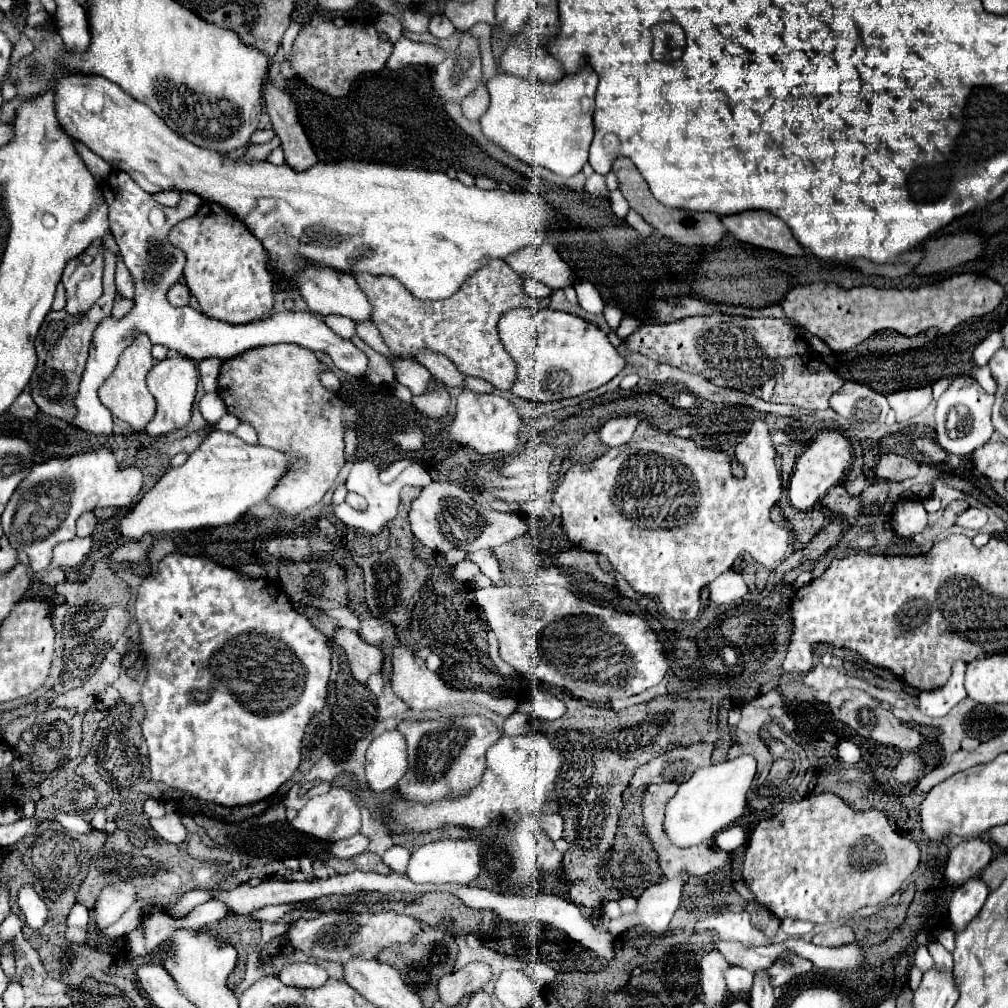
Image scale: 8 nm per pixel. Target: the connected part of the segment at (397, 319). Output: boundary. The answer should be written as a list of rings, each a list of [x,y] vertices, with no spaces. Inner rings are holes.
[[[490,260],[478,276],[472,276],[468,284],[464,284],[462,292],[442,302],[414,298],[394,276],[372,276],[368,272],[352,272],[352,276],[366,294],[372,306],[372,320],[394,356],[416,360],[420,352],[438,352],[448,356],[466,376],[484,378],[500,390],[512,388],[518,368],[498,336],[498,320],[516,308],[530,308],[536,312],[548,304],[546,300],[526,296],[524,278],[504,260]]]

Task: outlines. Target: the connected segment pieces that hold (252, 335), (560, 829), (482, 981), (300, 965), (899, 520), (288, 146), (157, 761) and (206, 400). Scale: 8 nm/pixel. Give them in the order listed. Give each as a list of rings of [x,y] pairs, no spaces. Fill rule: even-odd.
[[[110,172],[108,178],[102,184],[102,196],[108,204],[108,220],[110,220],[110,230],[116,236],[116,242],[120,246],[122,258],[130,274],[134,276],[136,284],[136,296],[134,296],[134,308],[122,318],[114,320],[112,316],[102,320],[102,326],[94,332],[94,340],[90,346],[90,358],[86,364],[86,370],[82,374],[82,384],[80,392],[76,396],[76,408],[78,416],[74,420],[74,426],[80,430],[96,432],[96,430],[106,430],[106,434],[112,434],[112,414],[102,406],[98,400],[96,392],[102,386],[102,382],[114,372],[116,360],[120,352],[132,344],[134,336],[148,334],[152,344],[162,344],[166,348],[172,348],[180,352],[182,356],[190,356],[196,360],[204,358],[220,358],[228,360],[232,356],[238,356],[250,348],[256,346],[266,346],[266,344],[280,344],[280,342],[292,342],[298,346],[304,346],[308,350],[320,350],[326,352],[336,368],[360,378],[364,376],[368,368],[368,356],[356,348],[350,340],[340,338],[334,334],[320,318],[316,318],[310,312],[280,312],[272,314],[266,320],[250,322],[250,324],[222,324],[218,320],[210,320],[208,316],[202,316],[198,310],[192,306],[186,308],[176,308],[166,300],[166,290],[178,282],[184,270],[186,258],[182,252],[176,248],[170,248],[166,244],[166,232],[178,224],[178,220],[184,220],[186,216],[194,216],[202,200],[196,194],[182,194],[180,202],[174,208],[166,208],[154,200],[152,194],[144,192],[126,172]]]
[[[548,814],[548,816],[540,816],[540,820],[544,820],[544,832],[548,834],[548,838],[562,840],[564,834],[564,818],[560,814]]]
[[[470,962],[464,968],[442,976],[438,982],[438,994],[440,1000],[446,1002],[448,1006],[454,1006],[462,1000],[462,996],[476,992],[486,986],[492,978],[492,968],[484,962]]]
[[[294,962],[294,964],[286,964],[282,968],[280,980],[284,984],[288,984],[288,986],[316,988],[316,986],[322,986],[328,980],[328,974],[318,964],[312,964],[312,962]]]
[[[900,500],[892,510],[892,528],[904,538],[914,538],[928,526],[928,516],[920,500]]]
[[[266,76],[262,84],[262,98],[266,104],[266,112],[270,116],[270,122],[274,126],[274,132],[282,142],[280,146],[286,154],[286,164],[296,172],[304,172],[312,168],[318,162],[318,158],[314,156],[314,150],[302,126],[298,124],[296,106],[288,96],[288,92],[278,88],[270,80],[270,76]]]
[[[184,554],[166,556],[158,566],[158,574],[148,576],[142,582],[136,598],[136,618],[140,624],[142,648],[148,654],[148,676],[142,688],[142,704],[146,710],[142,722],[142,734],[148,744],[152,780],[162,782],[176,790],[184,790],[200,800],[214,802],[220,806],[256,804],[276,794],[278,788],[294,776],[294,772],[302,762],[302,736],[306,724],[316,712],[320,712],[326,706],[328,680],[332,668],[330,666],[332,650],[328,646],[328,638],[316,628],[312,628],[308,618],[294,612],[282,586],[278,586],[274,580],[268,578],[250,580],[212,560],[204,560],[200,556],[184,556]]]
[[[216,392],[204,394],[202,400],[198,402],[198,406],[200,406],[202,416],[204,416],[206,422],[210,422],[210,424],[216,424],[216,422],[228,412],[226,406],[224,406],[224,402],[222,402],[222,398],[220,398]]]

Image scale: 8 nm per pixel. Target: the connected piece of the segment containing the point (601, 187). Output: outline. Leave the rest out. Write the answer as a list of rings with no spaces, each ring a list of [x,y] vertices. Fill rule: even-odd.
[[[596,172],[586,180],[586,190],[588,190],[592,196],[600,196],[600,198],[610,196],[610,192],[608,192],[608,188],[606,188],[606,178],[600,176],[600,174],[596,174]]]

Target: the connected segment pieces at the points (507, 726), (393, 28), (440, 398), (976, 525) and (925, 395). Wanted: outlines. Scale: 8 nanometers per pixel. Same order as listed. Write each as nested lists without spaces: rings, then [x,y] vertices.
[[[512,712],[504,722],[504,734],[527,734],[532,732],[530,716],[524,712]]]
[[[381,14],[374,22],[374,26],[378,32],[387,34],[392,43],[395,43],[402,36],[401,22],[390,14]]]
[[[436,380],[436,386],[438,388],[434,394],[428,392],[428,394],[420,394],[412,398],[412,406],[428,418],[442,418],[448,412],[448,392],[438,380]]]
[[[968,508],[964,514],[958,516],[958,526],[964,526],[964,528],[980,530],[982,526],[986,526],[986,522],[988,522],[988,514],[980,508]]]
[[[914,388],[914,390],[900,390],[888,394],[888,404],[896,412],[896,420],[904,422],[920,414],[932,402],[932,388]]]

